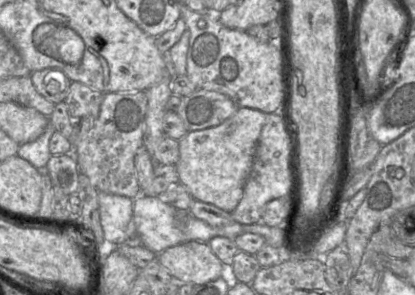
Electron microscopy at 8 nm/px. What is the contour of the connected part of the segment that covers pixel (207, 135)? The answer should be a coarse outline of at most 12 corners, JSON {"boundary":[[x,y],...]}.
{"boundary":[[239,107],[179,140],[179,181],[232,213],[266,114]]}

